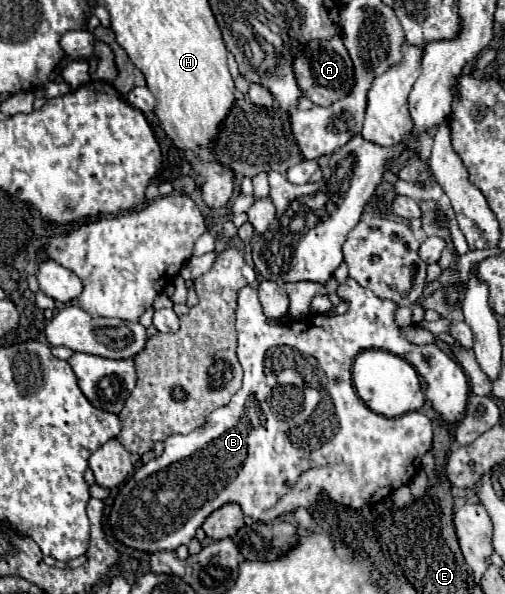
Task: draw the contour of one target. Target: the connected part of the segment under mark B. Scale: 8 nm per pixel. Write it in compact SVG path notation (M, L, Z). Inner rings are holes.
M352 278L338 288L338 296L348 304L350 310L344 316L308 314L304 320L280 324L270 322L262 314L258 290L254 286L246 286L238 292L236 332L238 360L244 368L242 388L226 406L214 410L202 428L196 428L186 436L168 436L164 440L164 454L140 466L126 480L126 484L118 490L108 514L110 532L118 542L142 552L172 552L178 546L188 544L202 522L224 504L238 504L244 516L256 522L270 522L276 516L294 510L286 508L294 506L292 502L286 502L286 494L292 492L298 478L306 470L318 470L320 490L326 492L332 502L352 510L362 510L370 504L370 500L384 500L418 474L422 456L432 448L432 420L422 412L408 412L396 418L386 418L372 412L354 390L350 372L354 358L368 348L388 350L406 358L428 384L432 406L444 420L460 420L464 416L468 400L466 374L462 366L448 358L436 344L412 346L408 340L404 340L394 322L394 302L376 298Z

